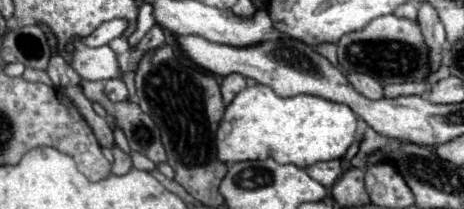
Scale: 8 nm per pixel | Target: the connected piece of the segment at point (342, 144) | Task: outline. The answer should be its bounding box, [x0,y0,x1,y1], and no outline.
[216,85,356,167]

